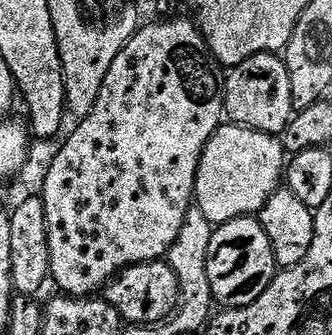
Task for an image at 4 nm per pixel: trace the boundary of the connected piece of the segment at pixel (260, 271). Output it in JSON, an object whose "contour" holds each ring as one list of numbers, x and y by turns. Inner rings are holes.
{"contour":[[242,216,220,224,212,231,207,255,207,273,211,287,211,299,220,309,244,308,257,302,261,298,261,294,265,294,265,290,277,275,277,265,273,246,269,246,269,234,265,234,259,219,255,216]]}

